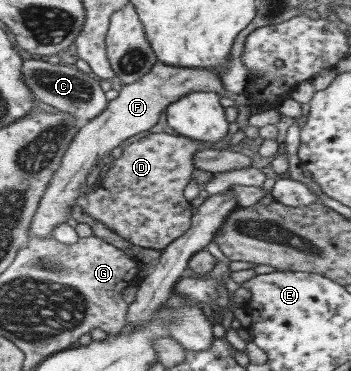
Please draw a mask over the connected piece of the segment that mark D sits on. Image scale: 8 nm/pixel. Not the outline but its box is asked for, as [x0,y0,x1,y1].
[76,132,205,250]

